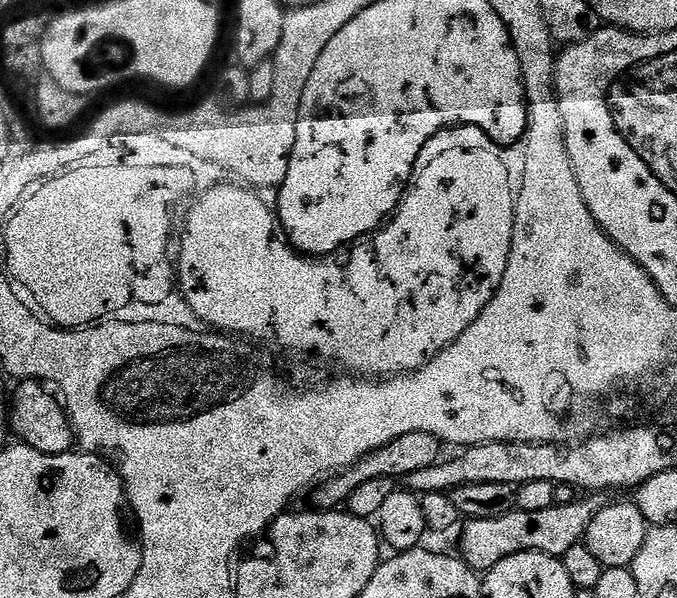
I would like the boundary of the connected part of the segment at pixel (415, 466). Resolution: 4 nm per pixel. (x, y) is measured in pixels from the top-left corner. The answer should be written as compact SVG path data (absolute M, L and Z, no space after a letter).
M425 432L402 434L402 438L394 438L394 442L386 442L386 446L366 454L356 464L345 468L343 472L327 477L315 489L315 492L317 491L315 507L320 510L339 509L350 498L352 491L358 486L362 486L362 482L374 482L374 478L383 476L403 478L416 470L425 470L426 467L430 467L431 464L437 463L441 459L440 448L442 449L442 442L434 434Z

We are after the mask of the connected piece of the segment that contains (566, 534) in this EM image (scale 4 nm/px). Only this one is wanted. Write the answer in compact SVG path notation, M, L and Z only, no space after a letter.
M592 494L584 499L588 500L580 498L573 504L553 506L546 510L513 510L502 514L502 518L468 520L463 525L464 533L460 536L459 555L469 568L480 574L486 574L494 566L498 566L498 562L519 552L541 552L547 556L563 558L570 546L583 541L594 514L598 514L602 507L599 495Z

